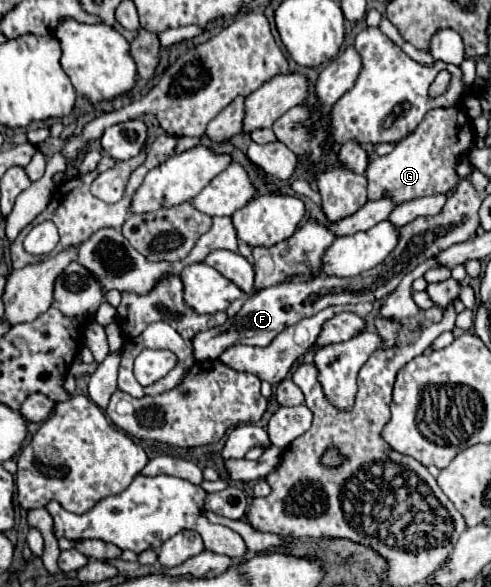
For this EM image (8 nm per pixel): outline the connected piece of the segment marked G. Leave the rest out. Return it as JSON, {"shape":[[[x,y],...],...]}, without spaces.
{"shape":[[[431,109],[413,135],[399,141],[389,155],[369,161],[365,171],[369,199],[373,201],[389,195],[399,205],[433,193],[451,193],[459,181],[455,173],[457,153],[467,153],[473,141],[475,135],[471,131],[471,119],[461,109]]]}

